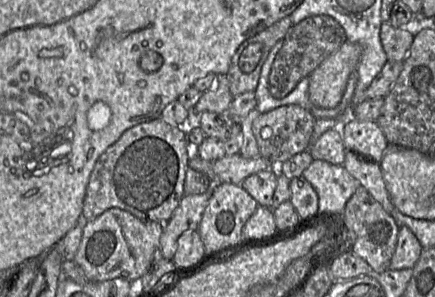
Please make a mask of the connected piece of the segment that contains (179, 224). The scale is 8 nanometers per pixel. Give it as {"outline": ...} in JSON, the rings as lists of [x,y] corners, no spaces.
{"outline":[[[210,193],[184,195],[170,219],[164,223],[160,238],[159,257],[172,260],[179,237],[186,231],[197,231]]]}

